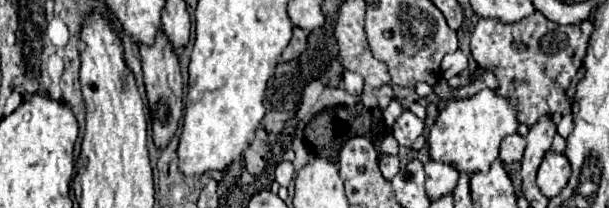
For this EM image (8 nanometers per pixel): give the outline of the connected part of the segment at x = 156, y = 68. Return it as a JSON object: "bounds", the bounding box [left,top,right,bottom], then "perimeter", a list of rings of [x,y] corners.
{"bounds":[140,32,182,148],"perimeter":[[[164,32],[158,34],[158,40],[152,46],[142,46],[140,56],[142,56],[148,106],[150,106],[154,144],[156,144],[156,148],[166,148],[170,144],[170,140],[174,138],[180,118],[182,118],[182,76],[180,76],[178,56],[174,54],[174,48],[166,40]]]}

